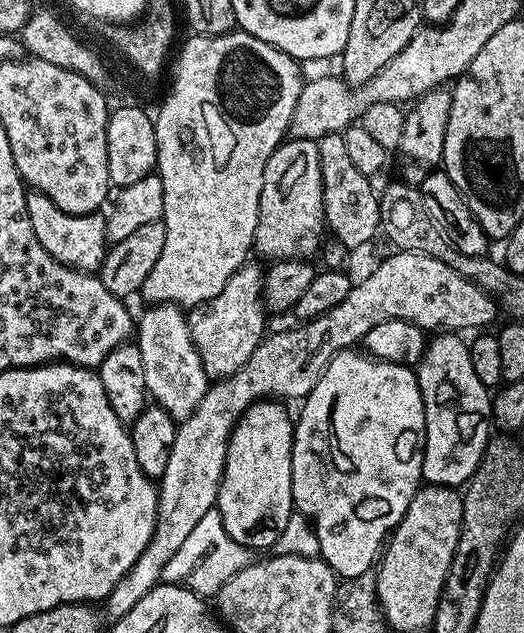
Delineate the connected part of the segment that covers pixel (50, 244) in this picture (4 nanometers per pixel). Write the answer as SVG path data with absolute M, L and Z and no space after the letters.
M32 191L26 201L26 213L30 217L30 226L34 229L34 237L38 237L38 245L67 267L73 267L76 271L89 273L99 272L103 265L105 254L110 244L106 233L107 218L103 214L75 215L66 213L50 201L41 191Z

